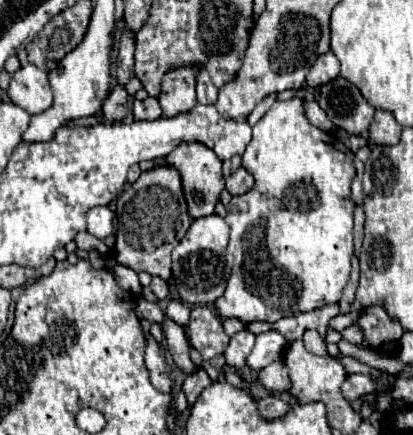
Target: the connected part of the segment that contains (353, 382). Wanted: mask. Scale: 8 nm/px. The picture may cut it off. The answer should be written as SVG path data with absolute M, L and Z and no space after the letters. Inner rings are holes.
M351 374L345 382L343 382L343 396L347 400L357 400L359 396L363 394L369 394L369 392L375 392L375 390L391 390L393 386L391 384L379 384L379 382L373 382L369 376L363 376L363 374Z

